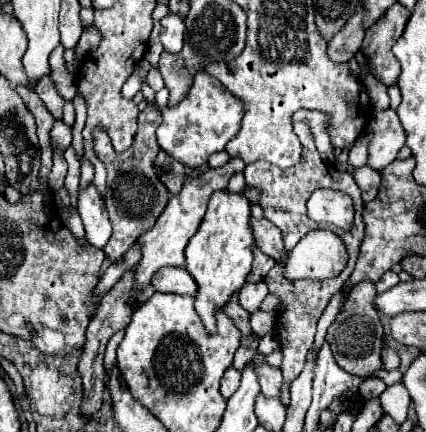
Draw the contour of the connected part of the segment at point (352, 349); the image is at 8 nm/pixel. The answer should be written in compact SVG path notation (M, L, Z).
M374 282L356 284L350 290L348 300L344 302L334 324L328 328L328 336L326 336L340 368L344 368L346 372L356 374L360 378L372 376L374 372L380 372L384 368L382 358L380 358L382 342L384 342L384 328L382 328L378 312L374 310L374 296L376 296L376 284Z

